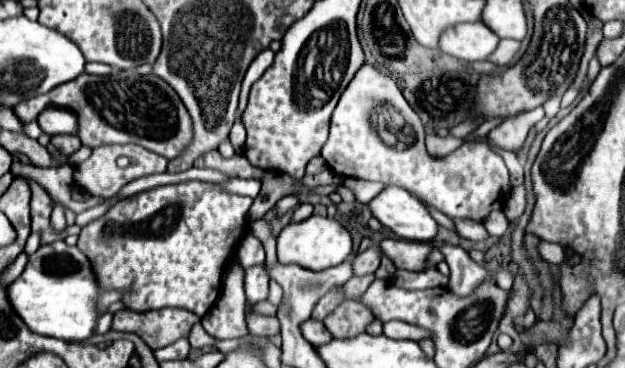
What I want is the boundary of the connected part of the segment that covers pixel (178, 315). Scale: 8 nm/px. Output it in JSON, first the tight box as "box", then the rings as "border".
{"box":[113,308,199,350],"border":[[[163,308],[149,312],[121,310],[115,312],[113,330],[135,332],[151,346],[151,350],[157,350],[173,344],[181,336],[189,336],[189,330],[195,322],[199,322],[199,316],[181,308]]]}

